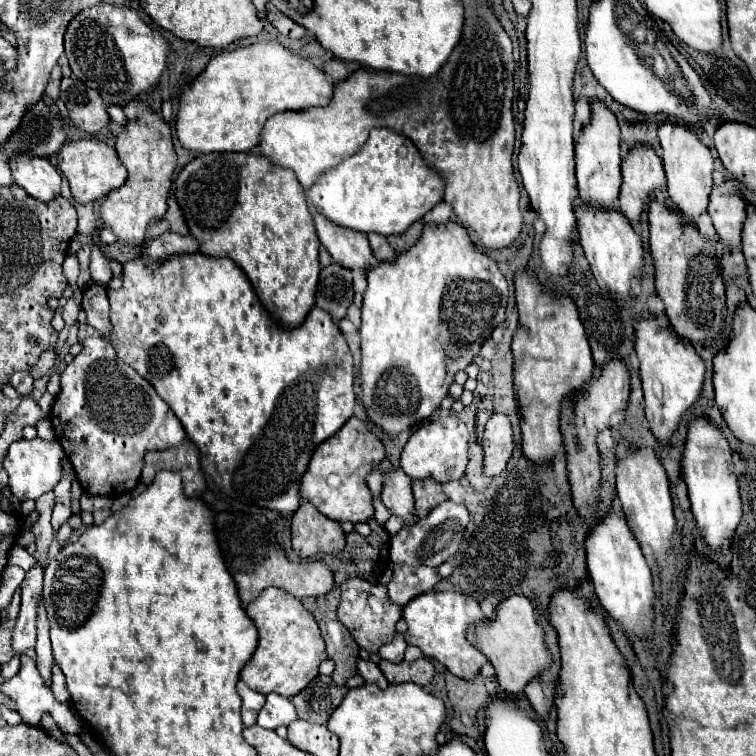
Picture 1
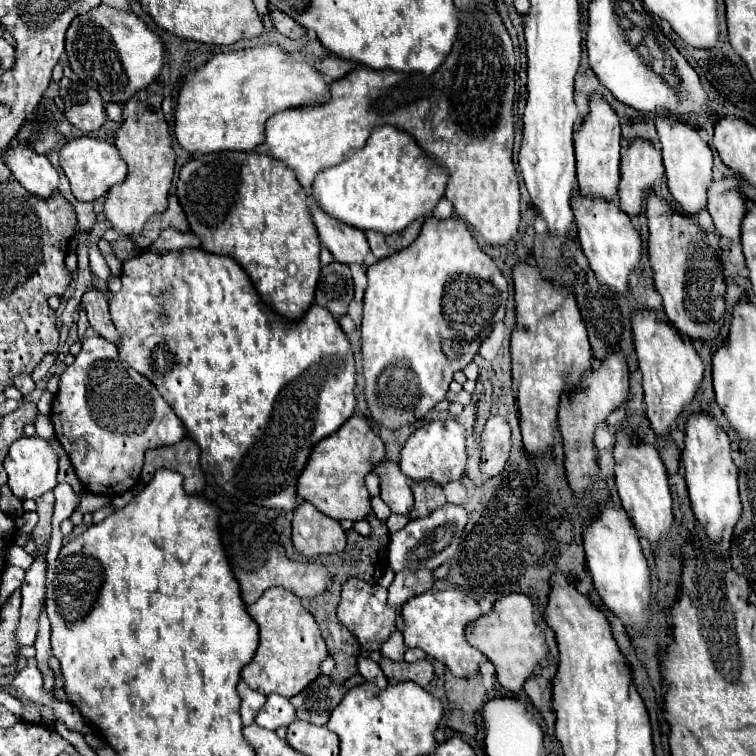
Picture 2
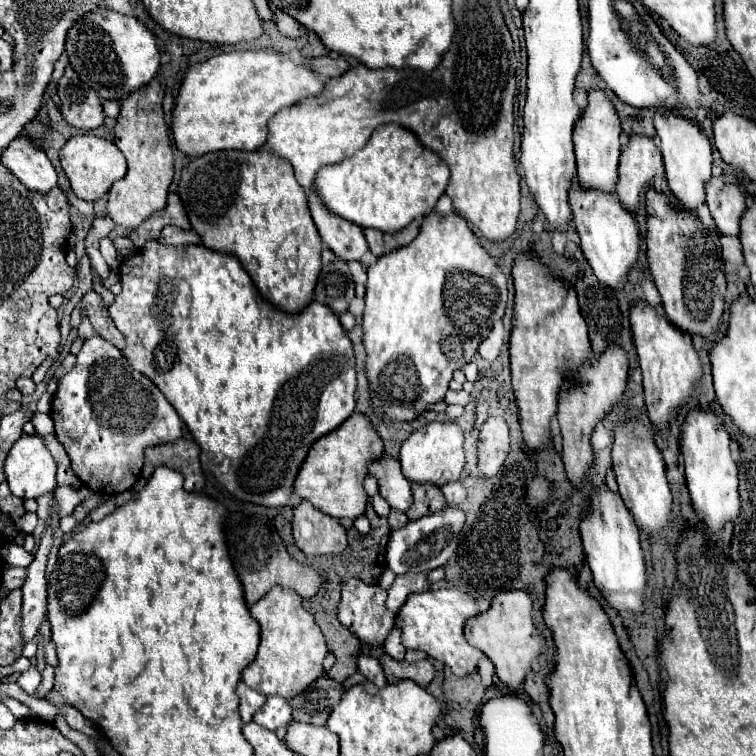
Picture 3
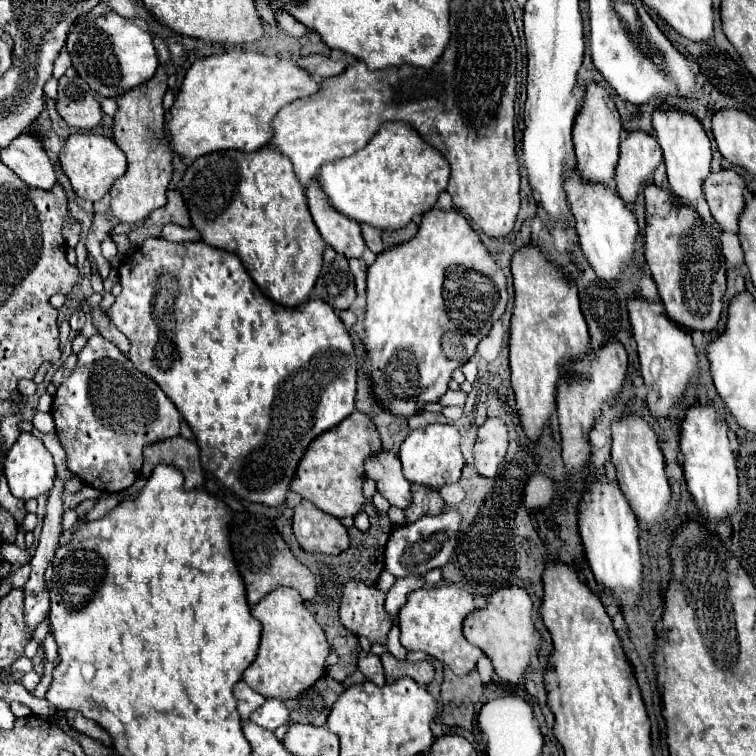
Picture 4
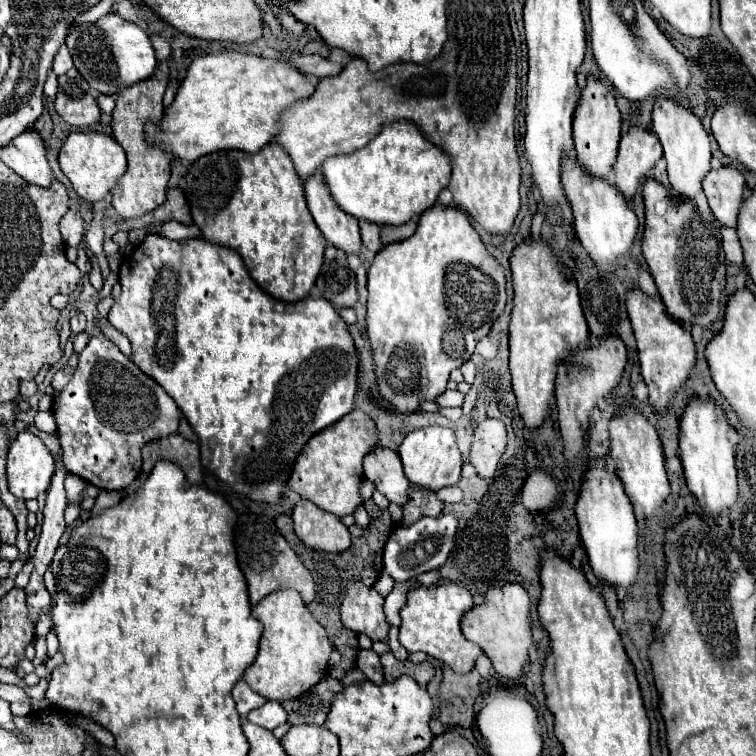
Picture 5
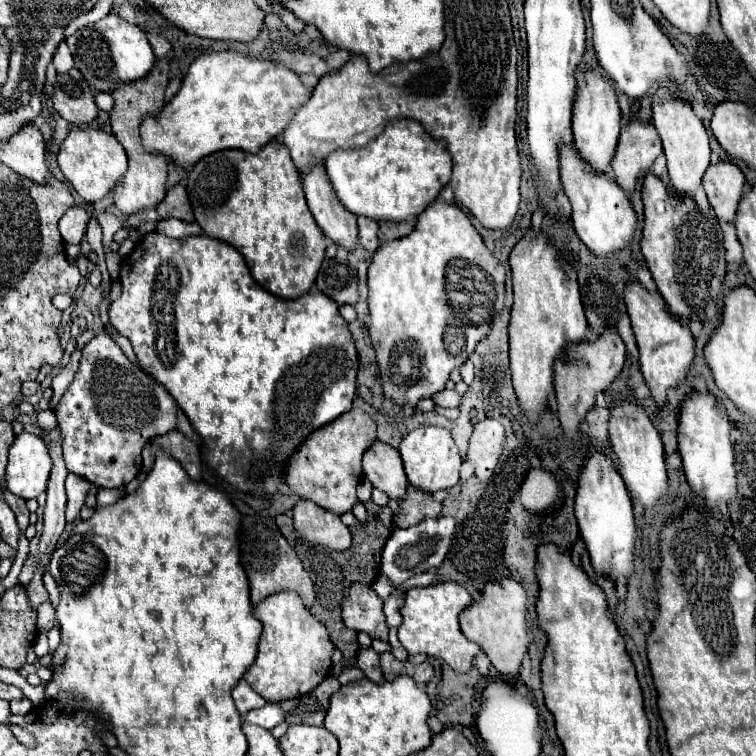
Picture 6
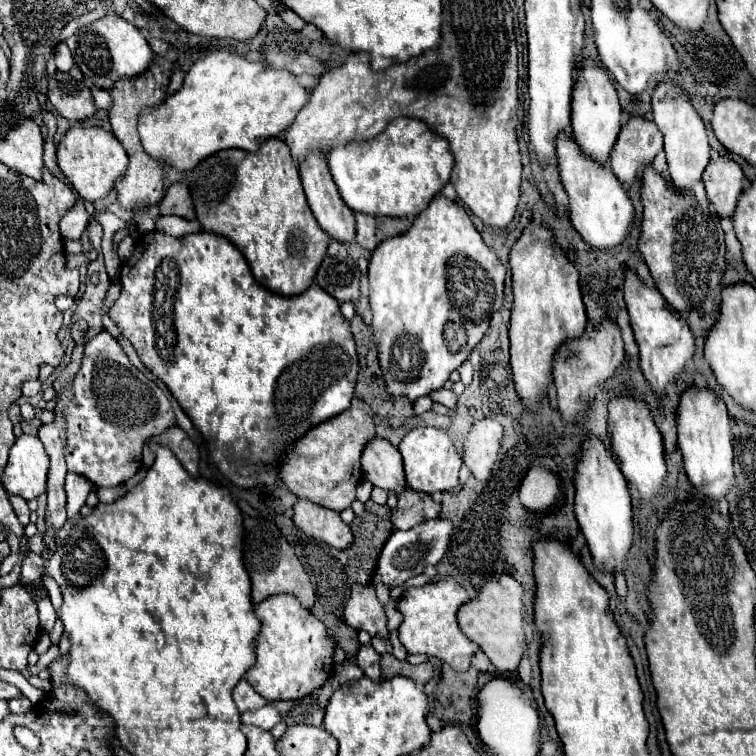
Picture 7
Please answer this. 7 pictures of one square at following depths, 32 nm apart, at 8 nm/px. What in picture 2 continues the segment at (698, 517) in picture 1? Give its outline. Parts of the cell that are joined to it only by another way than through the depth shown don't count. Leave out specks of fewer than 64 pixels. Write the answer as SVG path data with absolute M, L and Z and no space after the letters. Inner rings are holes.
M694 414L686 422L686 438L682 450L682 464L686 470L686 486L692 502L692 512L710 542L718 544L728 528L734 528L740 520L738 498L738 472L730 458L730 440L720 424L708 414Z

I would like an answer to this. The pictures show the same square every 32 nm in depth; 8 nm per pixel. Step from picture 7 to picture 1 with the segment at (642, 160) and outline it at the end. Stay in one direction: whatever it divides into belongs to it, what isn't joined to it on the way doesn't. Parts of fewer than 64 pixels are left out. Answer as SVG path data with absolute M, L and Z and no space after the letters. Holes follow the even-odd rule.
M634 148L622 160L622 180L618 212L634 224L654 192L666 184L662 160L652 148Z

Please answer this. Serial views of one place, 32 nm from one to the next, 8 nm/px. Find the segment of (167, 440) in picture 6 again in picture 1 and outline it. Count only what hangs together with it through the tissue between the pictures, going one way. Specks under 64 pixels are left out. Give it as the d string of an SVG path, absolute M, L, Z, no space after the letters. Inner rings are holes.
M184 440L178 448L168 448L162 452L148 452L144 458L140 480L144 484L150 484L160 470L178 472L182 476L184 494L188 498L198 498L206 488L206 480L200 470L200 454L198 454L198 448L190 440Z

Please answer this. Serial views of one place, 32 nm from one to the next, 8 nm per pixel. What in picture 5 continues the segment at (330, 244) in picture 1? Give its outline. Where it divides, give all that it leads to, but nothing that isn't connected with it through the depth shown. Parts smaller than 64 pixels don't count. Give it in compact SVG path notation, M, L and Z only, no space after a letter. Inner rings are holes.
M320 172L308 178L304 192L306 192L310 214L314 216L314 222L320 228L326 242L330 242L334 248L346 254L360 254L364 246L362 246L358 220L354 220L352 216L336 208L336 204L332 204L334 200L328 188L324 186Z

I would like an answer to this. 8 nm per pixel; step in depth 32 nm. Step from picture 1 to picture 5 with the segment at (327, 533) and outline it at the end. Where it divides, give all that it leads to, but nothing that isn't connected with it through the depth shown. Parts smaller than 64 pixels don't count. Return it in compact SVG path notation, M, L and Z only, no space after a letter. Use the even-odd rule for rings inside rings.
M300 500L294 506L292 520L296 536L310 550L338 554L350 546L348 528L340 522L340 518L320 510L308 500Z

